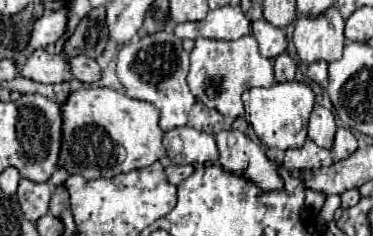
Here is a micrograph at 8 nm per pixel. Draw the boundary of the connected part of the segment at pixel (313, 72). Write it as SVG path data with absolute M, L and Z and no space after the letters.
M316 61L308 67L308 77L316 81L318 85L326 87L328 85L328 63L326 61Z

